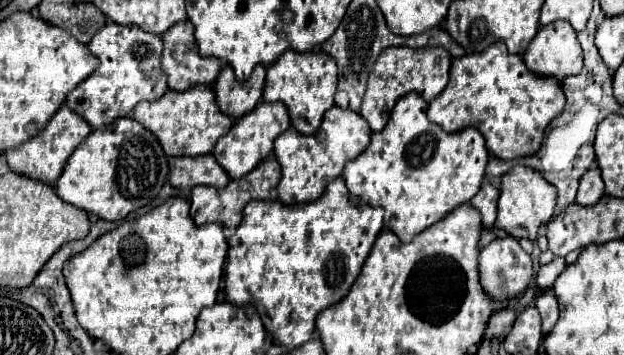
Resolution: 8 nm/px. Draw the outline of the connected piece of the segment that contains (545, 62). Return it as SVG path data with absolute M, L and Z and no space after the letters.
M563 20L541 26L527 46L523 60L527 68L539 76L555 76L557 80L563 80L571 74L579 74L583 68L583 52L577 32Z

